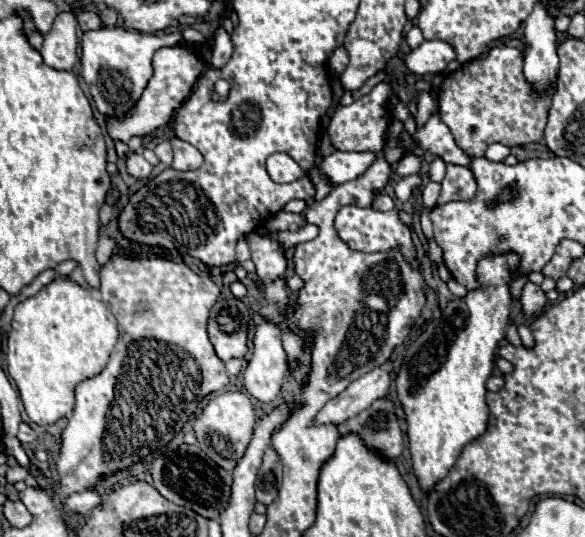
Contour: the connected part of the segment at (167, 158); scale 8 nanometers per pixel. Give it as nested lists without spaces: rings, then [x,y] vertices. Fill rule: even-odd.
[[[161,142],[161,144],[155,148],[155,154],[159,156],[159,160],[161,160],[163,164],[171,166],[173,162],[173,150],[169,142]]]

